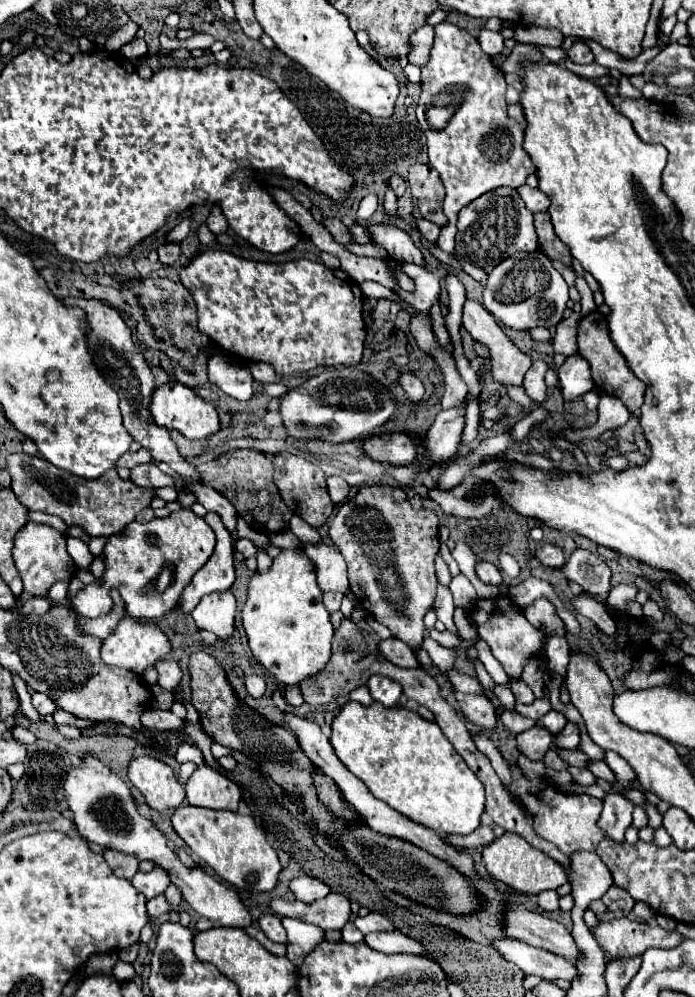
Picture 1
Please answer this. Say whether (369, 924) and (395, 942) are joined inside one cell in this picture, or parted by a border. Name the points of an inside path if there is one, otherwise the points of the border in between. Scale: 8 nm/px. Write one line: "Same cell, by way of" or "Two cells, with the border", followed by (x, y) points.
Two cells, with the border (365, 936), (372, 933), (392, 932), (396, 929)

